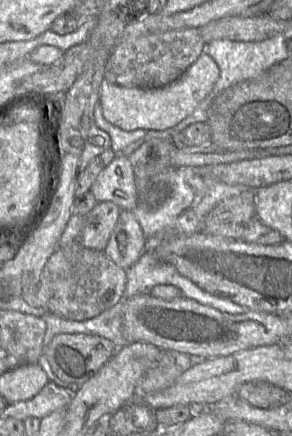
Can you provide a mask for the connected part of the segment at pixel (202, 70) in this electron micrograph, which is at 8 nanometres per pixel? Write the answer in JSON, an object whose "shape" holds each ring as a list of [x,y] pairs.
{"shape":[[[204,51],[174,82],[159,88],[123,87],[103,79],[99,102],[105,119],[124,131],[137,129],[162,131],[171,128],[193,113],[219,79],[220,69]]]}

